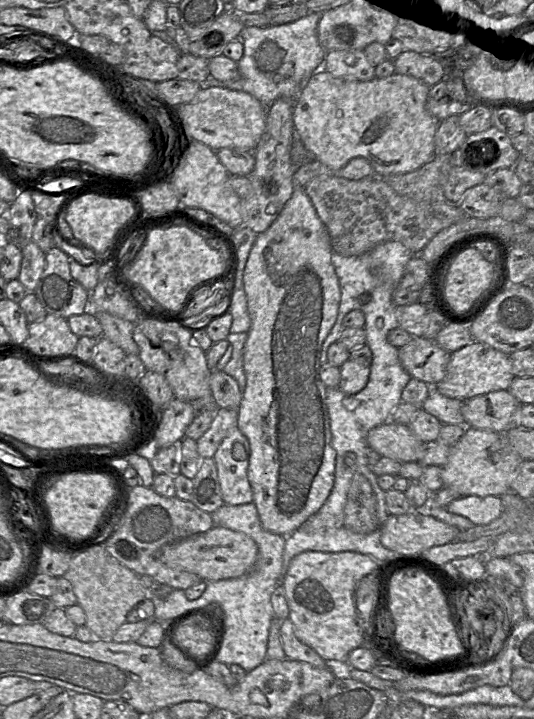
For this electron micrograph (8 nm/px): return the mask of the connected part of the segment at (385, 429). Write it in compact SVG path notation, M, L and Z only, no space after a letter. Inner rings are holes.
M389 420L372 428L367 435L367 444L372 450L399 462L417 462L423 443L409 426Z

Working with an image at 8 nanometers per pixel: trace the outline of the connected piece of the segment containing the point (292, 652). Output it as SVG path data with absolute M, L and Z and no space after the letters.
M289 618L280 622L280 637L286 658L307 662L316 668L329 668L328 663L314 649L296 637Z

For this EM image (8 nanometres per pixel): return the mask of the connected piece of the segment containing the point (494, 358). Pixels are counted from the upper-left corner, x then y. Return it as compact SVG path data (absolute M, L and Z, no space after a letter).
M474 341L450 354L445 377L433 387L446 397L467 400L492 391L507 390L514 378L509 354Z

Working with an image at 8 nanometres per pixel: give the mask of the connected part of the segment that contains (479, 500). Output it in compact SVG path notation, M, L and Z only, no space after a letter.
M462 496L452 501L446 510L469 519L476 526L496 520L504 508L499 496Z

